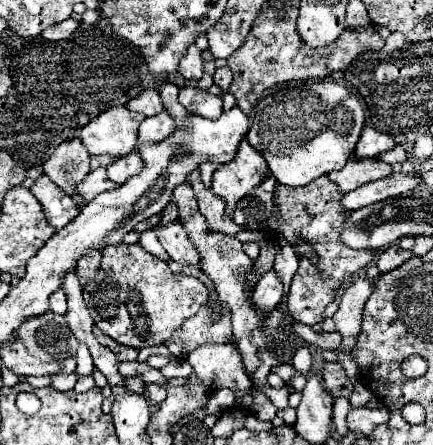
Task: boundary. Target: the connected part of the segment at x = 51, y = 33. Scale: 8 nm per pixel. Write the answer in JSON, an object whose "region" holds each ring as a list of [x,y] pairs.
{"region":[[[67,18],[67,20],[63,20],[63,22],[59,22],[59,24],[49,26],[47,30],[43,30],[41,36],[43,36],[45,40],[65,40],[65,38],[69,38],[77,28],[79,28],[79,22],[73,20],[73,18]]]}

